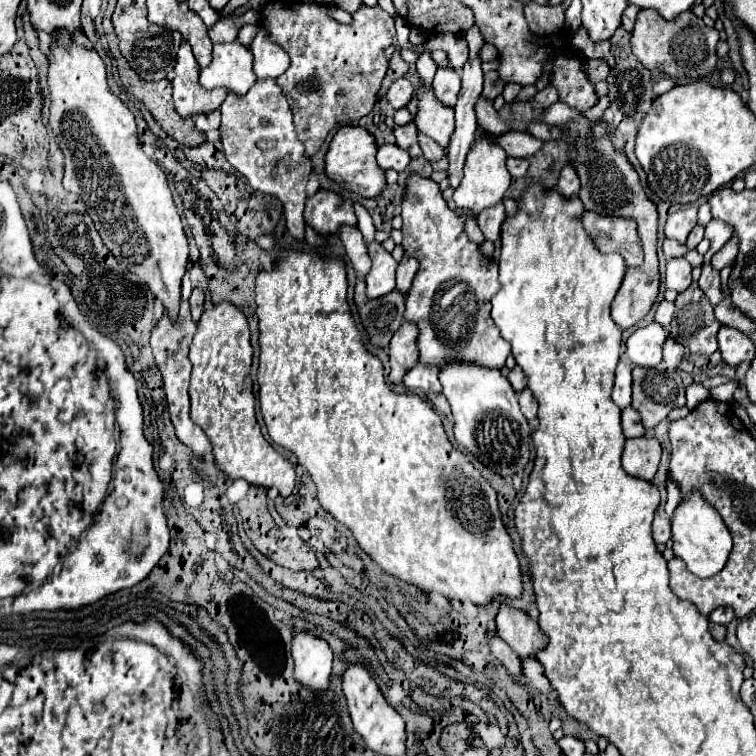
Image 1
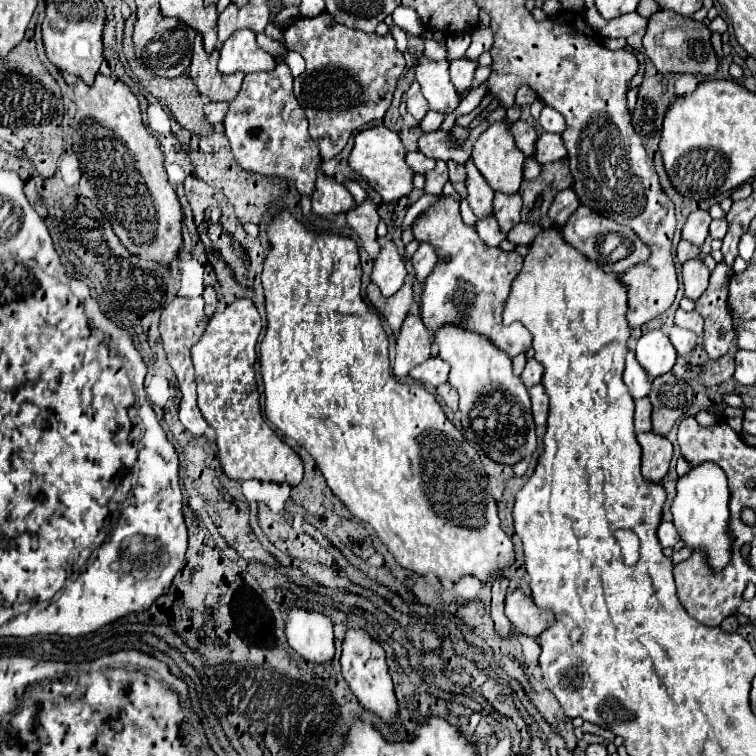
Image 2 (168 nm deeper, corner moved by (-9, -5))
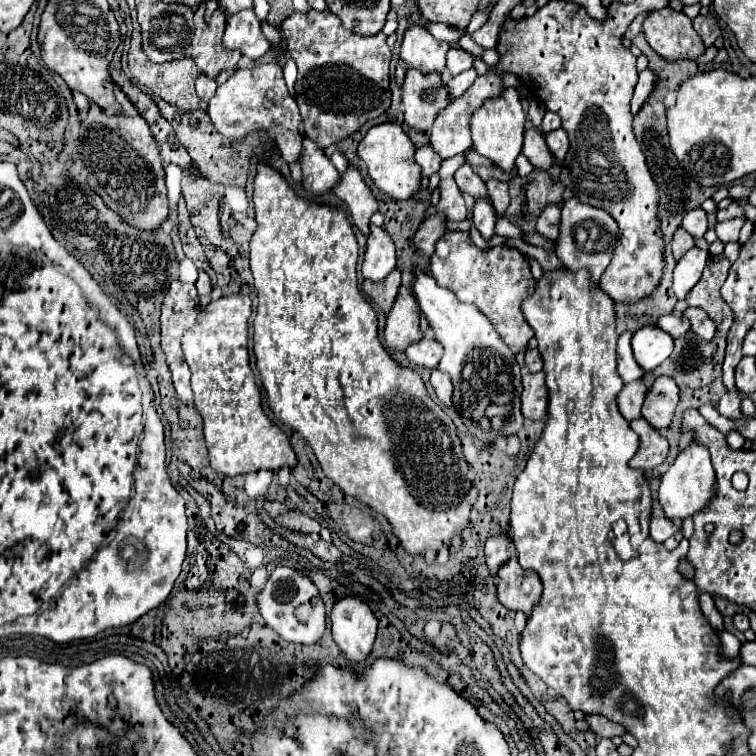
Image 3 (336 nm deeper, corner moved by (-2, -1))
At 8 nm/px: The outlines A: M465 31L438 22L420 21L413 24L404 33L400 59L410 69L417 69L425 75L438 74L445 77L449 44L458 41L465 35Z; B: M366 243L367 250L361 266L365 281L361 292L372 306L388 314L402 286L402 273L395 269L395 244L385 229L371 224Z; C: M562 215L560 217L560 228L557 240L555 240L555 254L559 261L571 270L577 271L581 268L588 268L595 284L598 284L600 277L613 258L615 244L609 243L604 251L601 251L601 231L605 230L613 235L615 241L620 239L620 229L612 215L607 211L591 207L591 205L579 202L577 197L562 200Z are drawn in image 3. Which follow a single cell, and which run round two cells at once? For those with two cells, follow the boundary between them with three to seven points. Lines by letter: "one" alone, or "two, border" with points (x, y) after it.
A: two, border (424, 23), (423, 26), (435, 38), (448, 44)
B: two, border (395, 269), (380, 281), (365, 280)
C: one

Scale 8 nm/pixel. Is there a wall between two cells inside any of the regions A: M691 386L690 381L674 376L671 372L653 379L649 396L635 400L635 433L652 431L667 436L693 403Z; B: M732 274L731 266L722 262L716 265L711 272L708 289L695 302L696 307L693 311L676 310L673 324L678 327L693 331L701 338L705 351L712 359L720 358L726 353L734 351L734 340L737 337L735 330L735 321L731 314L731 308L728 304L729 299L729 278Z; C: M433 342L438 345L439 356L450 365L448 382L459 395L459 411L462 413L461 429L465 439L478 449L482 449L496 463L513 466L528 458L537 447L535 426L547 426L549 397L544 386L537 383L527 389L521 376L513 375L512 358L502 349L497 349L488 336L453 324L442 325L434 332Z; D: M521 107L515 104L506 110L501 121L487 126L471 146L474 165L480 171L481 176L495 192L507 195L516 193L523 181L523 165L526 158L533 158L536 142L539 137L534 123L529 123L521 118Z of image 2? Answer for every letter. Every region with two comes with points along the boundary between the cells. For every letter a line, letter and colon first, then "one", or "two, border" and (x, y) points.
A: two, border (649, 396), (652, 407), (650, 415), (652, 430)
B: two, border (695, 309), (703, 319), (701, 338)
C: two, border (529, 390), (530, 410), (535, 425)
D: two, border (521, 119), (518, 119), (510, 127), (510, 131), (513, 134), (516, 146), (527, 157)

